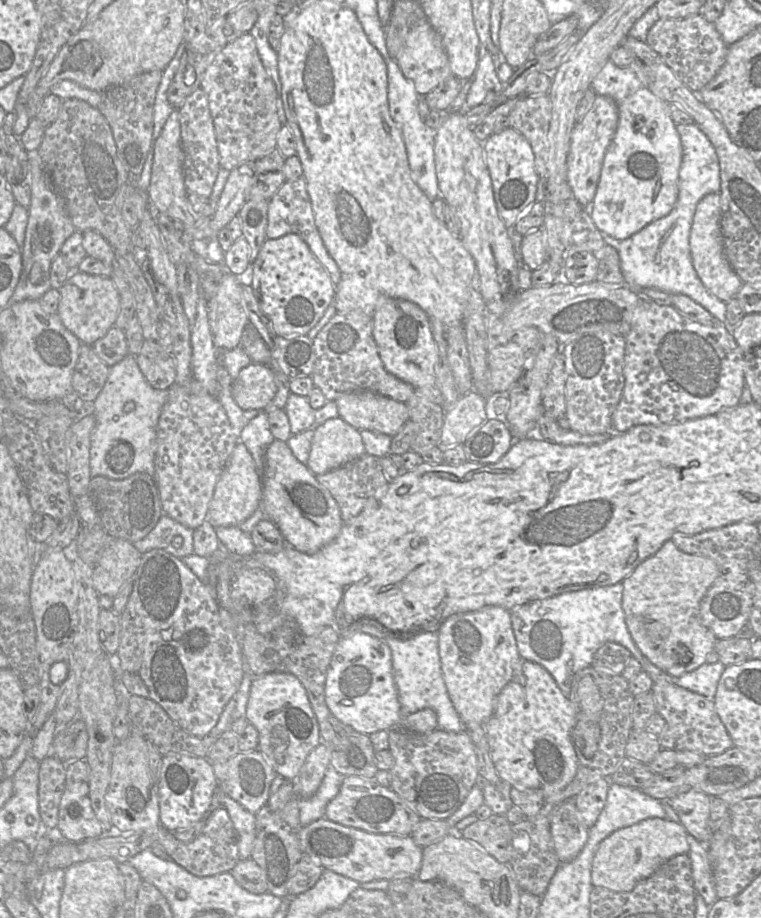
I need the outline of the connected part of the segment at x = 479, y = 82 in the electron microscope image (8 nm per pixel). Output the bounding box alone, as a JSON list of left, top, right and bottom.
[464,48,503,110]

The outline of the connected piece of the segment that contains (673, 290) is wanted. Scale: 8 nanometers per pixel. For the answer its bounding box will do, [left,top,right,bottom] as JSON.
[616,123,726,323]

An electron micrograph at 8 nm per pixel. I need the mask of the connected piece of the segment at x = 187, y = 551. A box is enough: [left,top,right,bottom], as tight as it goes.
[133,514,194,559]

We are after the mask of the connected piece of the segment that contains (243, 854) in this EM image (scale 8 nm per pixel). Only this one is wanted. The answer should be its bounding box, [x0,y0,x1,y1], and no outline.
[223,795,256,858]

